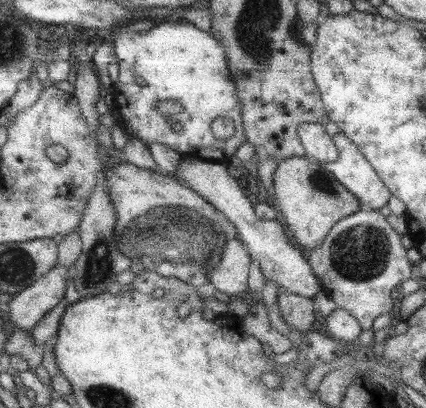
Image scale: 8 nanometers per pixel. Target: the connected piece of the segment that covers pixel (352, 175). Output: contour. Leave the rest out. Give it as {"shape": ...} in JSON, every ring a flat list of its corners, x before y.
{"shape":[[335,133,332,141,337,147,337,158,335,162,322,164,324,170,345,186,347,191,360,202,362,208,378,210,385,207,392,194,369,165,365,155,357,150,357,145,347,139,343,133]]}

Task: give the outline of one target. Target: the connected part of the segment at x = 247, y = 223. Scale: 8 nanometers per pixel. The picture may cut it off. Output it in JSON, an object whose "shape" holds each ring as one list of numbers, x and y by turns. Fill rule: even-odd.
{"shape":[[193,158,192,161,180,159,179,166,177,166,173,174,173,178,175,178,182,186,201,195,208,204,211,204,220,213,223,213,225,218,233,224,251,261,257,261,257,265,259,265,259,269,261,269,261,273,263,273,265,283,267,280,273,280,279,289,305,296,310,299,313,299,315,294,321,294,321,292,324,293,321,281,319,281,319,279,315,277,315,274,311,272,311,265,307,263,304,251,292,243,288,233,286,233,286,229,281,227,281,224,279,224,277,220,258,220,254,216,254,206,251,202,248,202,245,194,241,192,241,188,237,186,231,177,229,177,225,161,205,161,197,158]]}

